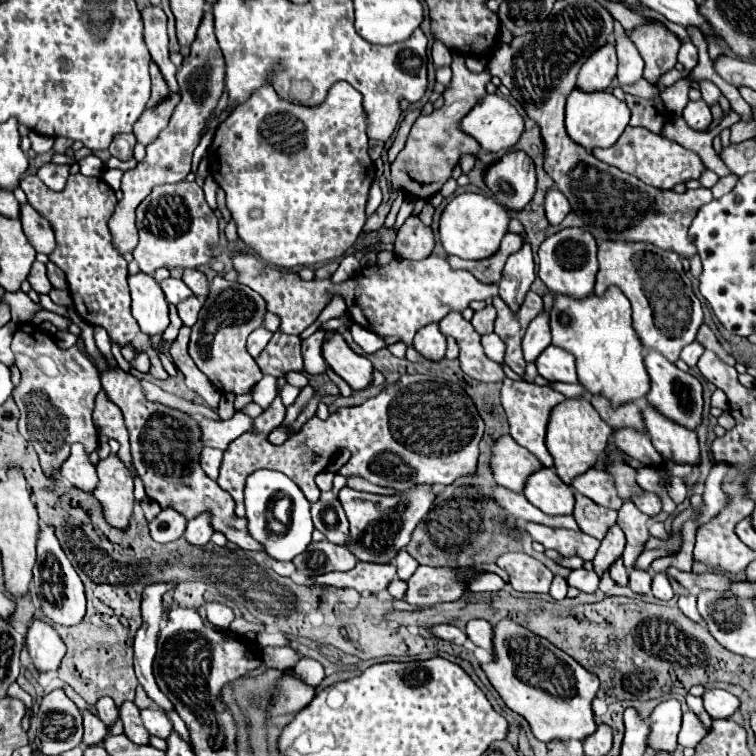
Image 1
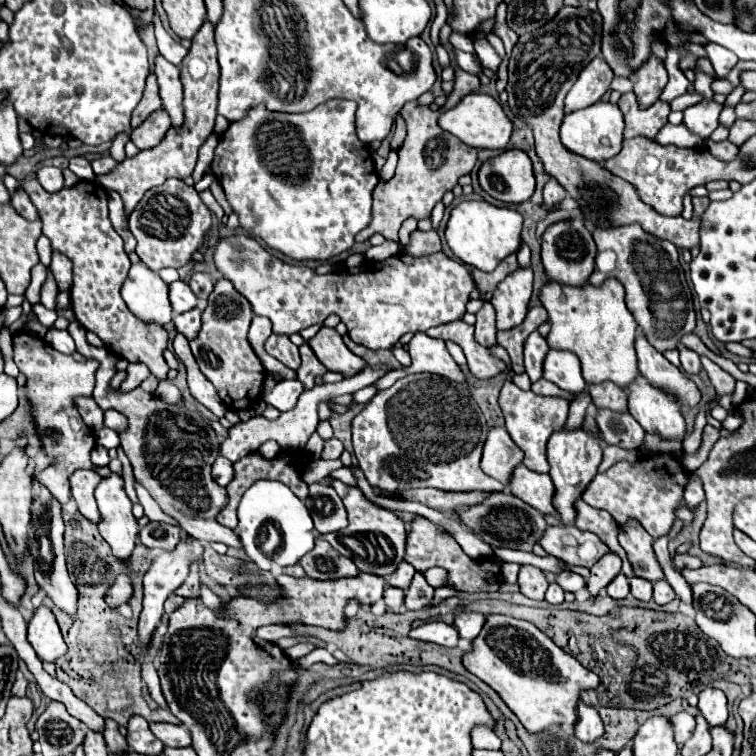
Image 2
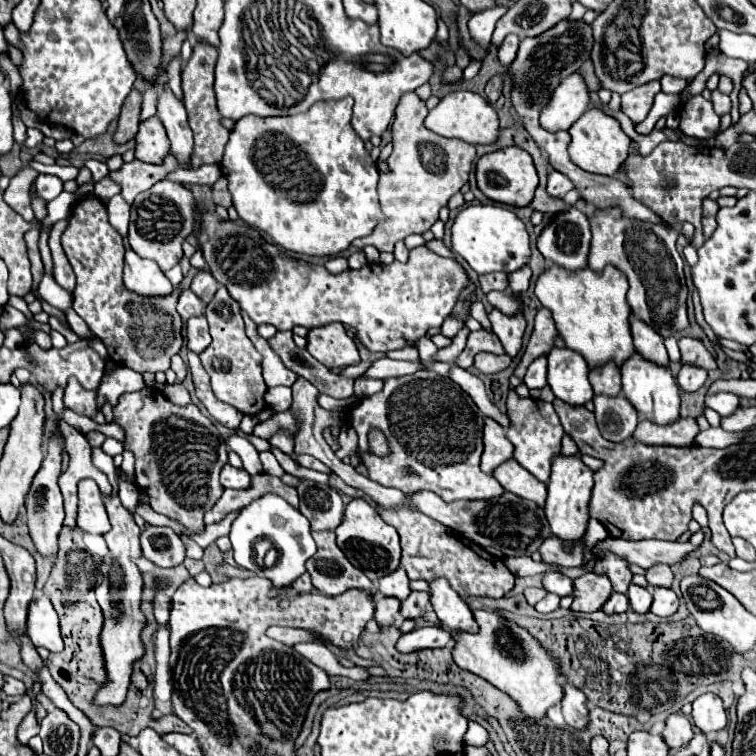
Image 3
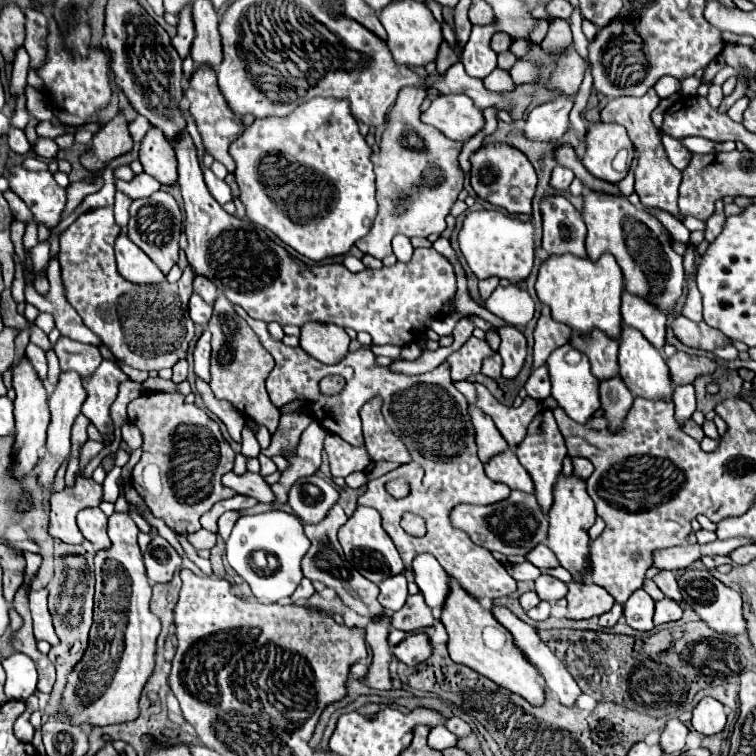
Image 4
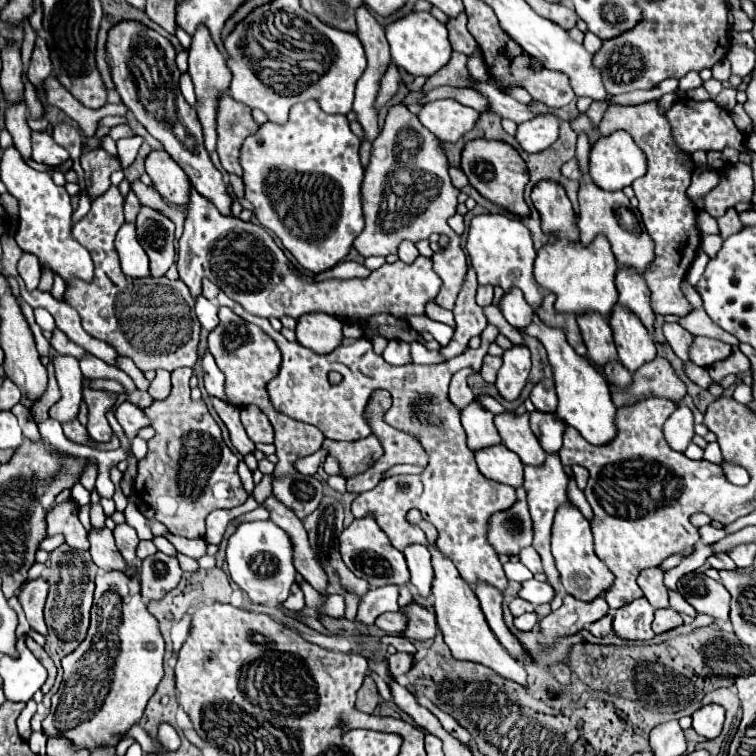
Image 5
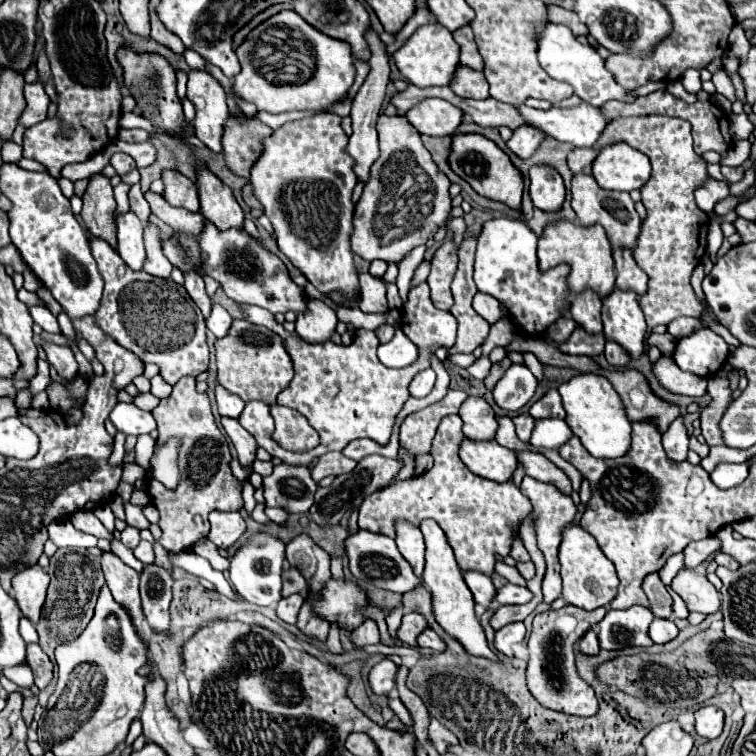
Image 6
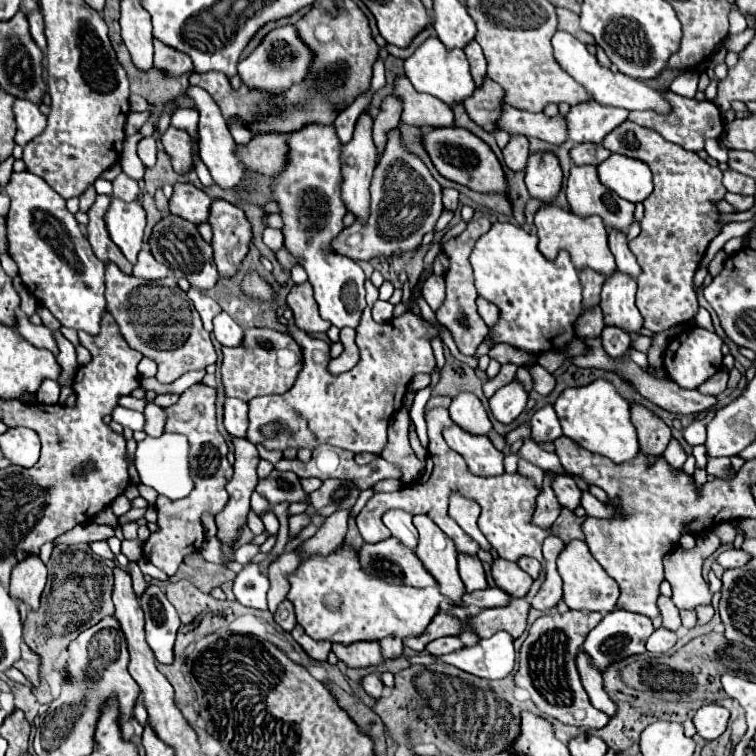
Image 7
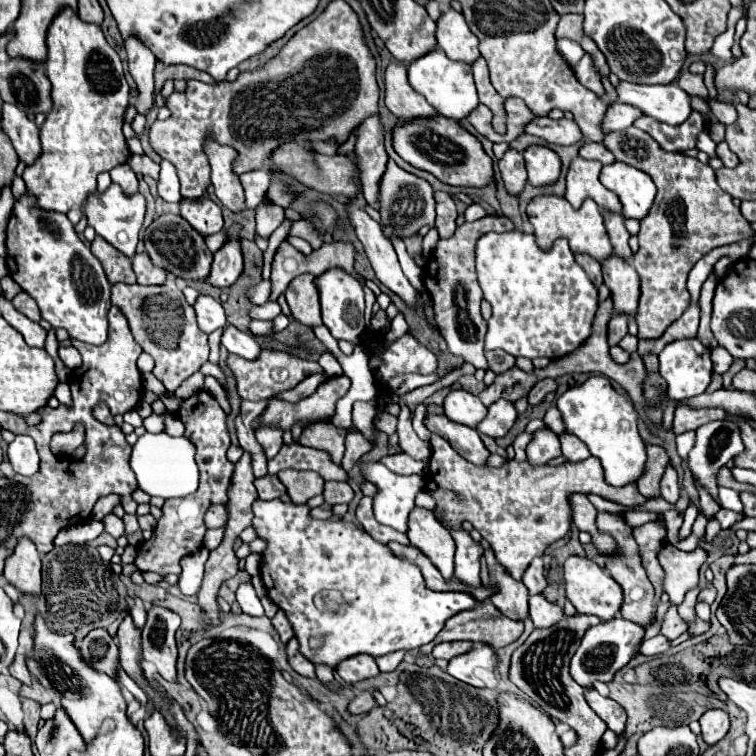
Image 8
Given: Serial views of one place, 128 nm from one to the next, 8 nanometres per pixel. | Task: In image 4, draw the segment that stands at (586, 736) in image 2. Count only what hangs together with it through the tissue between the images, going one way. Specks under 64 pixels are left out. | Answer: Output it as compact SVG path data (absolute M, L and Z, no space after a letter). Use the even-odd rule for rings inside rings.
M492 604L492 614L494 614L494 618L512 634L514 646L516 646L516 648L520 650L520 654L540 672L540 676L544 678L546 686L560 698L560 702L562 702L564 706L572 706L572 704L576 702L576 698L578 698L582 692L580 692L576 680L572 678L572 674L566 670L564 662L558 660L558 658L552 654L552 650L542 642L542 638L538 636L538 632L536 632L534 628L530 628L528 624L524 624L522 620L518 620L506 606L496 606L496 604Z

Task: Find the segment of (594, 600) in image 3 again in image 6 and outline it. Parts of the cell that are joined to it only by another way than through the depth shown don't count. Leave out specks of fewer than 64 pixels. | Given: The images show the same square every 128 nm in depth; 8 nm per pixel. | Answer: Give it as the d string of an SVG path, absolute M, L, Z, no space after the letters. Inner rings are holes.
M570 604L560 610L548 610L534 616L532 632L528 638L530 658L526 668L526 688L540 706L572 716L594 716L598 712L598 698L592 686L588 686L576 672L574 644L604 616L606 616L606 608L588 612Z

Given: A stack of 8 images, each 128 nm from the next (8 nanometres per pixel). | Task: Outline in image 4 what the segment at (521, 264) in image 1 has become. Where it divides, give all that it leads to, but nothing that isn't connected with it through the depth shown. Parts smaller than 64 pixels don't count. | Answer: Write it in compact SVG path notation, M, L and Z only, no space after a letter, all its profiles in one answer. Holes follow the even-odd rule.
M514 326L500 328L500 338L502 338L502 344L500 344L498 354L502 356L502 362L504 362L502 378L512 380L520 374L520 370L526 362L526 338Z

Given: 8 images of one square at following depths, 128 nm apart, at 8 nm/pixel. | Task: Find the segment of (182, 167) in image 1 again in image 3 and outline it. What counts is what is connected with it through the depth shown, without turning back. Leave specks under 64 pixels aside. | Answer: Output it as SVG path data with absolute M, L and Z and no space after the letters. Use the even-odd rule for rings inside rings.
M196 44L194 54L188 60L182 72L182 90L184 90L184 106L188 112L188 124L194 130L194 154L192 154L192 168L202 164L220 164L224 146L230 138L230 130L222 126L222 116L216 108L214 96L214 64L218 58L218 50L208 44ZM168 154L168 158L164 160L162 166L152 166L152 164L134 160L130 164L124 164L120 168L120 172L110 172L110 178L122 186L124 200L132 204L140 192L152 188L156 182L160 182L168 172L172 172L176 168L180 168L176 158L172 158L172 154Z

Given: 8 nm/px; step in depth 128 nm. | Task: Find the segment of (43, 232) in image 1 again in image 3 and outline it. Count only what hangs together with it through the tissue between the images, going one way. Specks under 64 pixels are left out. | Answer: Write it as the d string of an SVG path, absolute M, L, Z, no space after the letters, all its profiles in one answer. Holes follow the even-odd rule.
M26 166L14 178L10 178L8 188L4 190L4 200L8 202L8 206L12 210L16 210L18 214L22 214L22 218L28 222L34 220L34 212L30 206L30 186L36 180L36 176L38 176L38 172L30 166Z

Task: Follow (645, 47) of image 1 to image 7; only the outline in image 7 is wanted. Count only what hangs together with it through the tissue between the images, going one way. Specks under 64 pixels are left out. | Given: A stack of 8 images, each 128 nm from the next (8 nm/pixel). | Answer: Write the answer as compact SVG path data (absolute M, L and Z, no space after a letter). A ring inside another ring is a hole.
M624 122L612 130L602 142L614 154L630 156L648 164L654 174L654 192L644 200L644 218L640 220L640 236L630 242L630 250L638 258L642 274L636 278L636 306L650 332L666 330L674 324L686 324L698 310L692 278L698 264L712 242L720 234L720 212L716 204L724 200L722 172L718 166L706 164L696 152L688 152L672 142L664 142L654 130Z

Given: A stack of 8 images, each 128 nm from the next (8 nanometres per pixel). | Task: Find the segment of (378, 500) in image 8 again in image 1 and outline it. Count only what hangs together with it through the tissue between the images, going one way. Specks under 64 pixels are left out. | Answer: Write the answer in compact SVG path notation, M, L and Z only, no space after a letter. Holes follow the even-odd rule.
M470 620L466 624L466 636L480 648L492 652L492 626L486 620Z

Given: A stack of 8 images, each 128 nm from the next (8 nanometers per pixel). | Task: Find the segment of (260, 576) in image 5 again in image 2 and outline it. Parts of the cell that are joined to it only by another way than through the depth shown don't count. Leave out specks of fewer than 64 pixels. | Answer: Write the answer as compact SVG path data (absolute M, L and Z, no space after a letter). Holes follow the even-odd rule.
M254 482L254 486L250 486L246 490L246 494L242 496L240 506L238 506L238 526L234 528L234 532L240 538L242 550L246 552L246 556L260 570L268 570L268 572L278 572L286 566L298 564L300 558L304 554L308 554L314 546L312 518L308 516L304 502L298 500L296 494L288 486L282 486L282 482ZM266 524L274 524L274 528L278 530L278 534L282 538L280 548L272 556L266 556L258 546L258 534Z

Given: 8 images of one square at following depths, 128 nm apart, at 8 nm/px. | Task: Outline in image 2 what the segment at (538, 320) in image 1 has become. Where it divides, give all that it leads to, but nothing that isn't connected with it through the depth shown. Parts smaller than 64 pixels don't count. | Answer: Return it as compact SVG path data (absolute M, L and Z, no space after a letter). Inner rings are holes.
M532 332L528 336L528 342L524 346L524 364L526 364L526 374L530 376L530 382L538 382L542 378L542 364L548 350L550 348L546 340L538 332Z

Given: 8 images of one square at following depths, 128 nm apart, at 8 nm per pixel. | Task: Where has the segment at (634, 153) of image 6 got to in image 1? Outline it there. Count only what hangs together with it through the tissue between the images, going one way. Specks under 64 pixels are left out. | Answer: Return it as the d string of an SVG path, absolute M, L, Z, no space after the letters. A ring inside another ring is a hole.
M572 90L572 94L568 96L566 102L566 132L568 136L584 146L586 150L594 150L594 148L610 148L618 142L620 134L624 132L624 128L628 126L630 120L630 110L626 106L626 102L620 102L618 98L614 98L608 92L596 92L596 94L584 94L580 90Z

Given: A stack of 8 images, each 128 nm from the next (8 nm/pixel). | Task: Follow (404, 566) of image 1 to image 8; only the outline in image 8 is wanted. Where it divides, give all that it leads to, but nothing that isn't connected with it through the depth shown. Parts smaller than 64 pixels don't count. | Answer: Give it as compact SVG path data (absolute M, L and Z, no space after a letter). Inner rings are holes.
M358 654L356 658L348 658L348 662L340 662L336 672L340 674L340 678L346 684L354 684L354 682L374 678L374 676L380 674L380 670L376 666L376 660L368 658L364 654Z

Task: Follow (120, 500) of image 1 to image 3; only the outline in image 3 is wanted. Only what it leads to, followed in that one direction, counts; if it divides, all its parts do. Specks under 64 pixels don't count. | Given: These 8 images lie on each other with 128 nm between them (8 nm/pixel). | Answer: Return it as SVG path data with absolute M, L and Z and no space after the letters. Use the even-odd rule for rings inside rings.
M104 498L106 512L110 516L112 530L104 534L108 544L108 554L100 564L100 572L104 576L102 584L96 588L96 600L104 614L104 624L100 632L100 646L104 656L104 670L106 670L106 684L94 696L96 706L122 706L126 700L126 692L130 686L132 666L144 656L142 644L142 630L146 626L146 618L140 610L142 604L142 574L136 566L136 558L142 556L140 550L140 528L136 526L132 514L122 506L120 498ZM122 584L122 586L120 586Z

